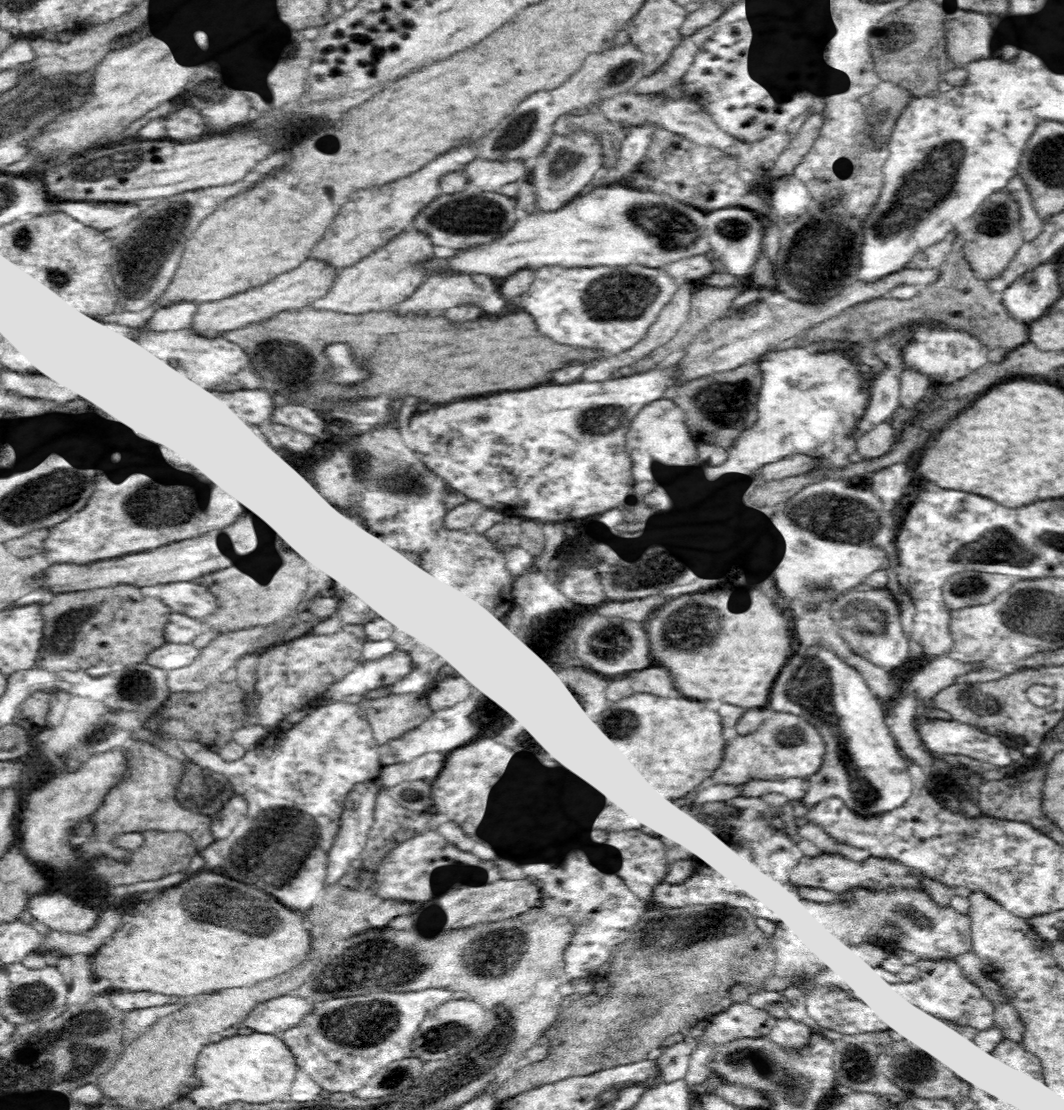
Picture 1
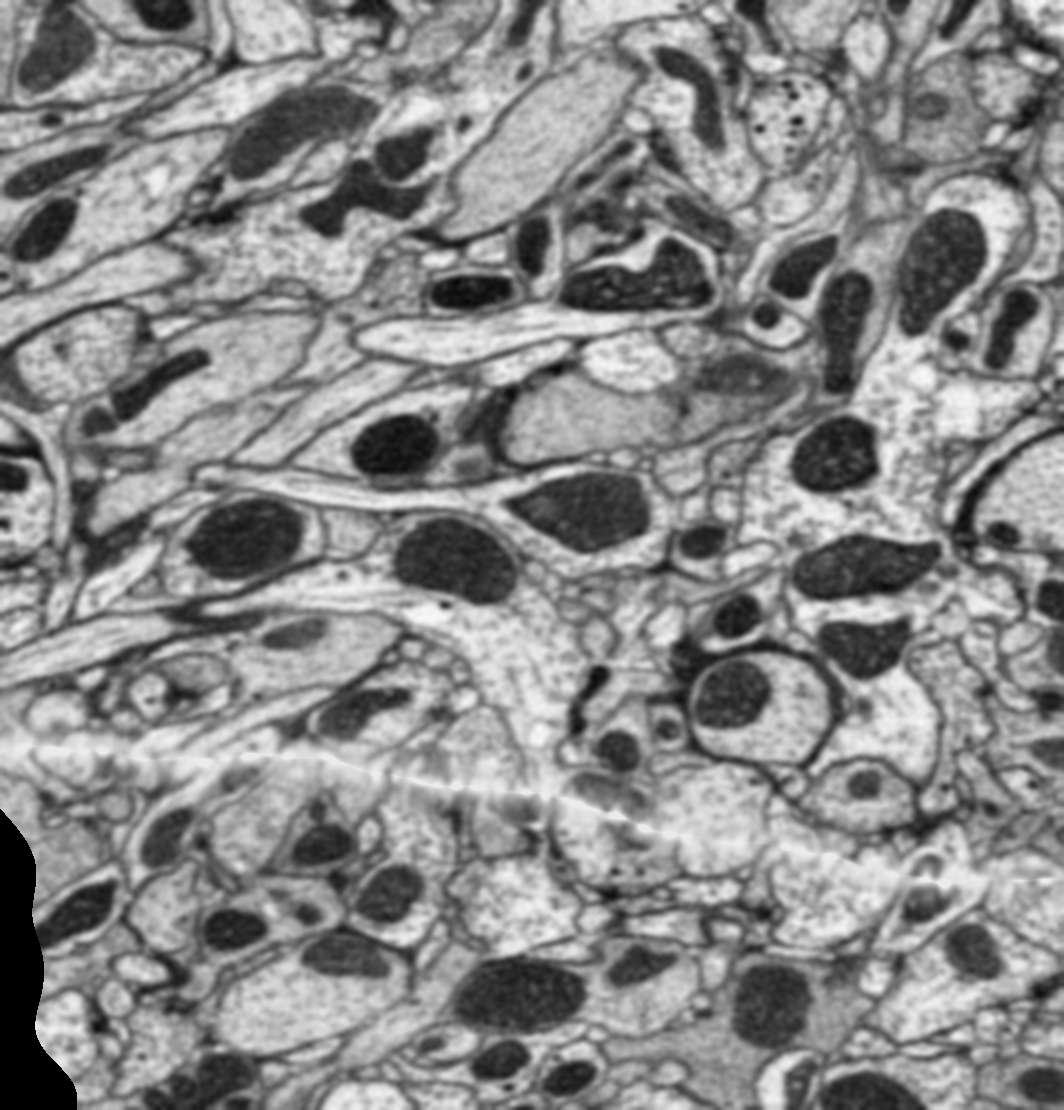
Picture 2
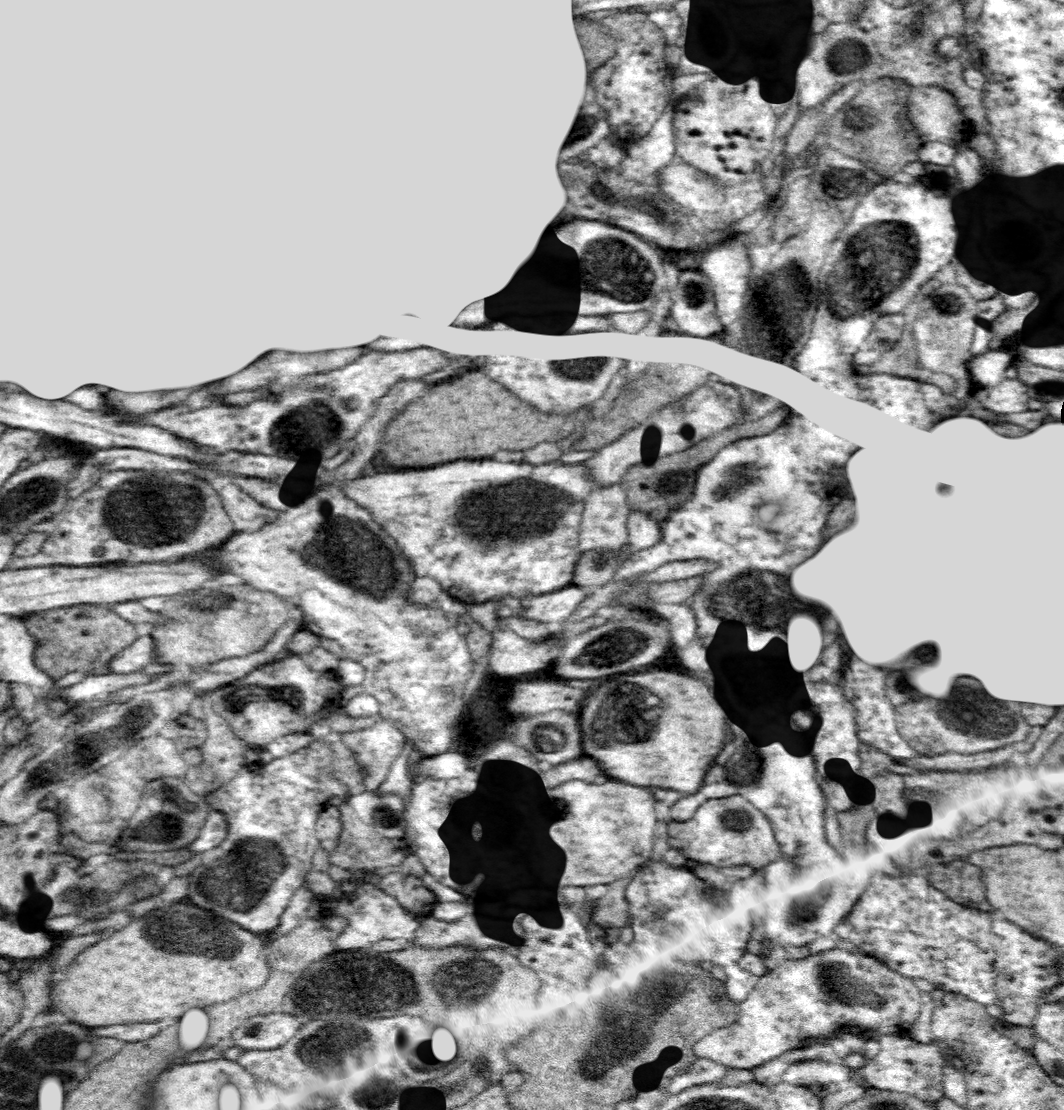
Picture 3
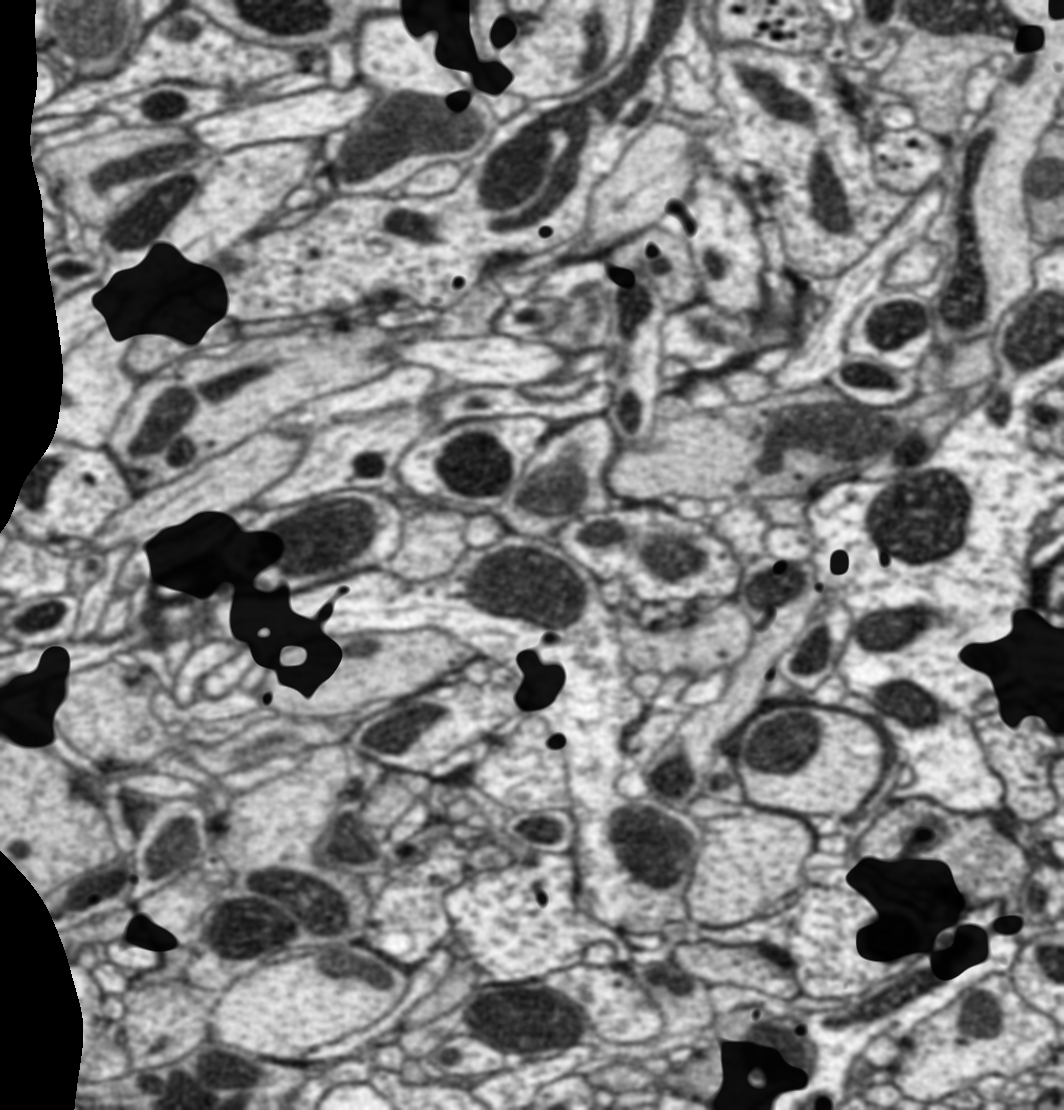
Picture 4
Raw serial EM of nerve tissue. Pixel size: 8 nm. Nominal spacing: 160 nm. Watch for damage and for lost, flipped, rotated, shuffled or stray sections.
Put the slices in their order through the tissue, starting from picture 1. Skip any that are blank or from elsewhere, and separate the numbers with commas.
1, 3, 2, 4

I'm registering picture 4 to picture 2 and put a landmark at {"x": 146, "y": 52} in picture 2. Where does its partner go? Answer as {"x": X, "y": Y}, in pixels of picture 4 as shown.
{"x": 269, "y": 48}

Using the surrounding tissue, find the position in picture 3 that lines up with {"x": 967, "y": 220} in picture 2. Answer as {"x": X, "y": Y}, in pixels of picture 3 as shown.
{"x": 897, "y": 232}

